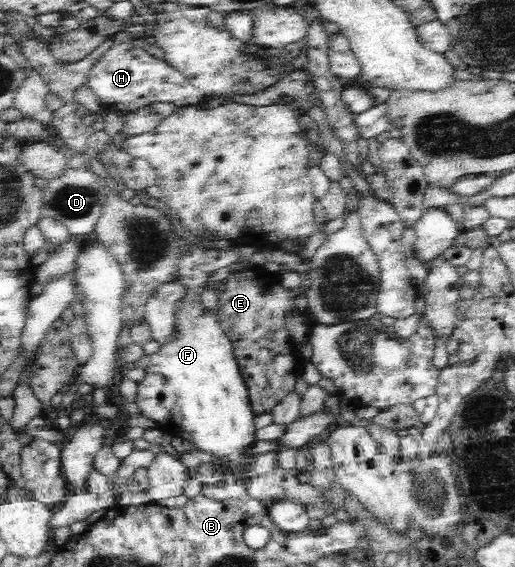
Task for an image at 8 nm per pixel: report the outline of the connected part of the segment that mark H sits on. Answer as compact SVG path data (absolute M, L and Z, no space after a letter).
M133 42L115 44L112 48L109 48L100 57L100 60L95 62L94 68L86 76L86 86L89 86L93 90L95 97L103 108L124 113L135 112L139 107L148 106L157 102L173 104L176 109L197 106L197 104L203 102L201 101L201 98L203 98L201 90L195 88L195 86L191 86L189 80L179 70L175 70L173 66L170 66L163 59L159 60L159 58L154 58L144 48L135 46Z

